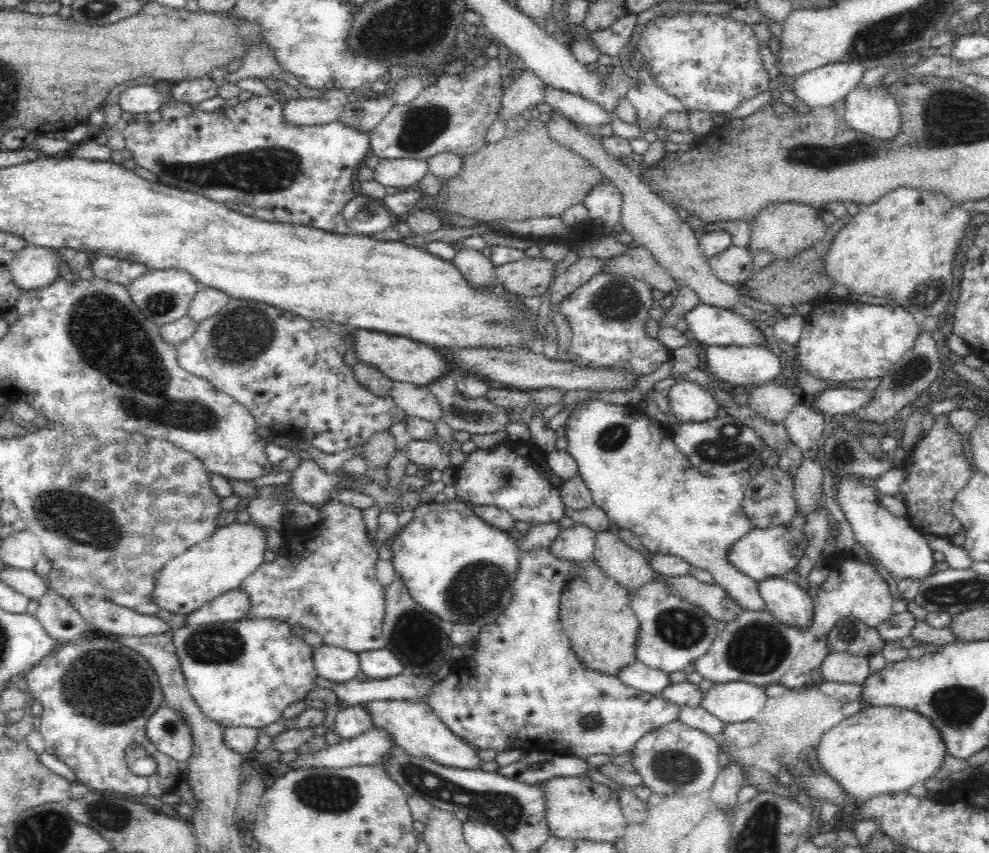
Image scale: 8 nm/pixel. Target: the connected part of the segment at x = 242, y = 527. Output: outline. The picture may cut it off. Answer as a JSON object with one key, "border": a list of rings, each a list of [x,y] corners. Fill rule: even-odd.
{"border":[[[254,521],[234,522],[218,527],[207,540],[174,556],[164,564],[154,584],[155,604],[174,615],[188,615],[216,596],[238,588],[242,580],[264,562],[264,552],[268,548],[264,528]]]}

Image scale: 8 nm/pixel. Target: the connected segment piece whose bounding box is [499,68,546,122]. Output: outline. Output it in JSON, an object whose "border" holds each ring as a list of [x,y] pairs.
{"border":[[[524,68],[523,72],[513,77],[513,83],[505,88],[499,119],[508,122],[512,116],[520,116],[524,109],[545,102],[545,86],[536,73]]]}

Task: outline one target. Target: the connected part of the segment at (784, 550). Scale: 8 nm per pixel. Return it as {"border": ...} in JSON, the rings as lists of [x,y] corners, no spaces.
{"border":[[[789,524],[782,526],[772,526],[772,528],[754,528],[747,536],[740,538],[738,542],[732,545],[732,548],[726,554],[728,563],[740,570],[742,574],[749,576],[752,580],[760,581],[772,576],[784,576],[790,572],[800,562],[804,552],[806,552],[807,539],[805,531],[802,528],[792,528]]]}

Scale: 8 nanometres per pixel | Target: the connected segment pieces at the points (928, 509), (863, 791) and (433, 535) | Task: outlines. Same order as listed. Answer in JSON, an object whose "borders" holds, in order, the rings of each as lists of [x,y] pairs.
{"borders":[[[[943,413],[935,417],[931,428],[924,431],[916,444],[906,452],[903,468],[906,478],[899,492],[908,510],[906,518],[922,534],[951,538],[963,529],[960,520],[953,515],[952,506],[956,496],[966,488],[973,471],[964,457],[960,435],[947,423],[947,413]]],[[[869,705],[856,714],[844,717],[834,728],[824,732],[816,746],[821,770],[832,775],[836,783],[848,793],[854,805],[863,803],[876,795],[891,792],[904,792],[914,784],[922,783],[942,766],[946,754],[946,744],[938,728],[920,712],[900,707],[877,707]]],[[[458,499],[444,504],[430,501],[413,512],[410,523],[400,529],[392,544],[392,565],[396,575],[406,583],[413,600],[425,610],[442,619],[446,626],[474,622],[484,627],[498,615],[502,615],[512,602],[521,557],[519,542],[510,538],[508,531],[487,524],[473,512],[473,506]]]]}

